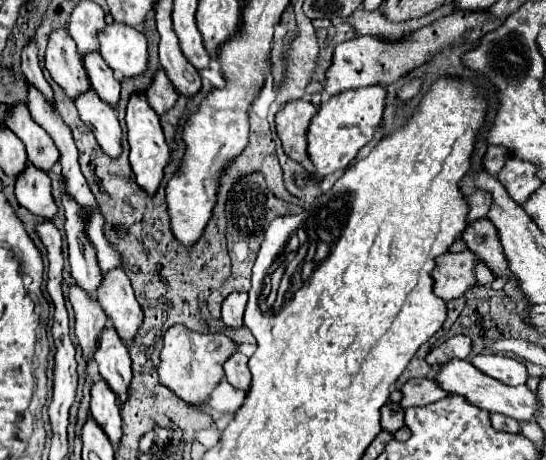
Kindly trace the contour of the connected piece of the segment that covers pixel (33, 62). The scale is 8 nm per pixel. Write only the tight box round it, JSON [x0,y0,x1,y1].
[21,41,53,101]

